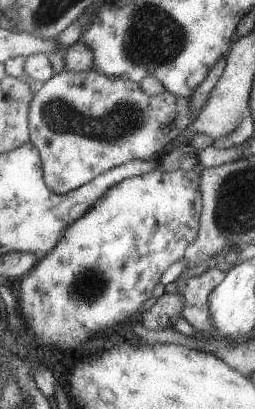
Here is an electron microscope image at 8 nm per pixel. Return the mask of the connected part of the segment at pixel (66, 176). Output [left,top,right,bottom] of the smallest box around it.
[28,68,193,194]

